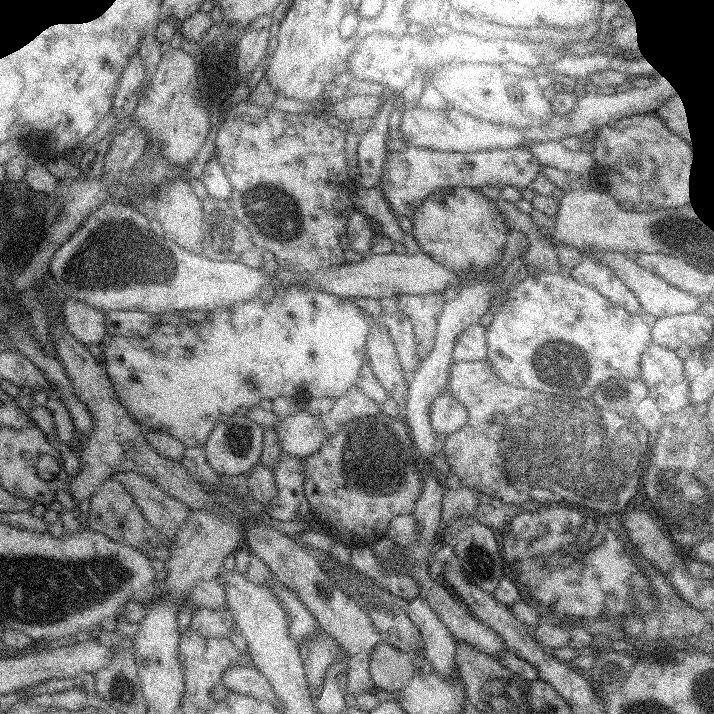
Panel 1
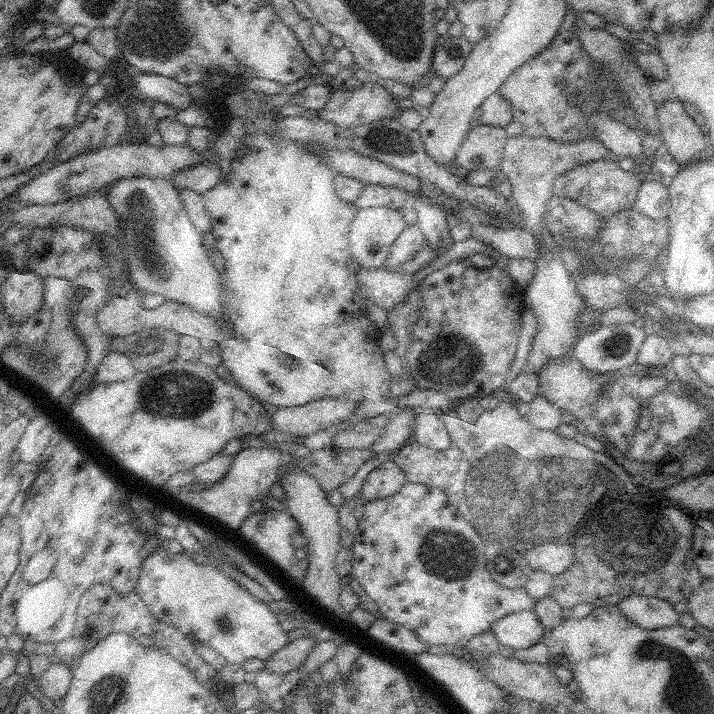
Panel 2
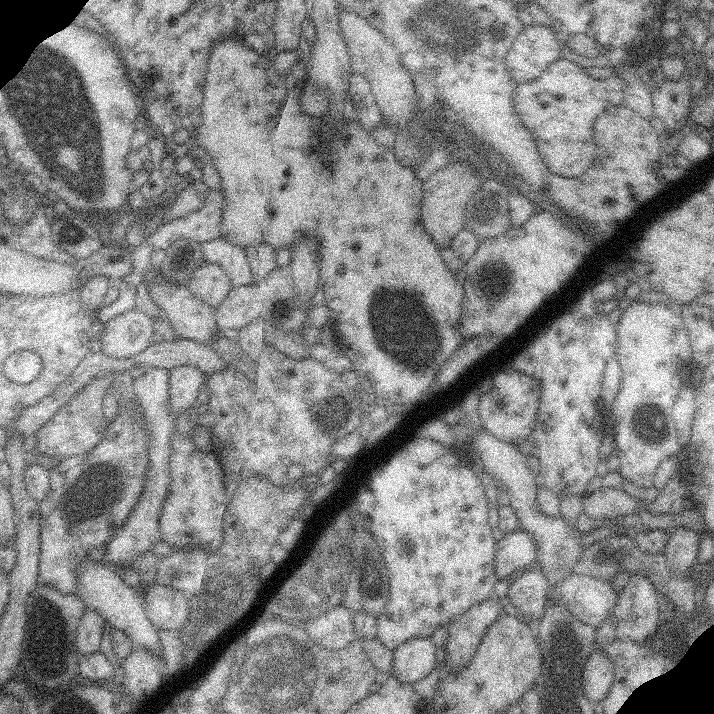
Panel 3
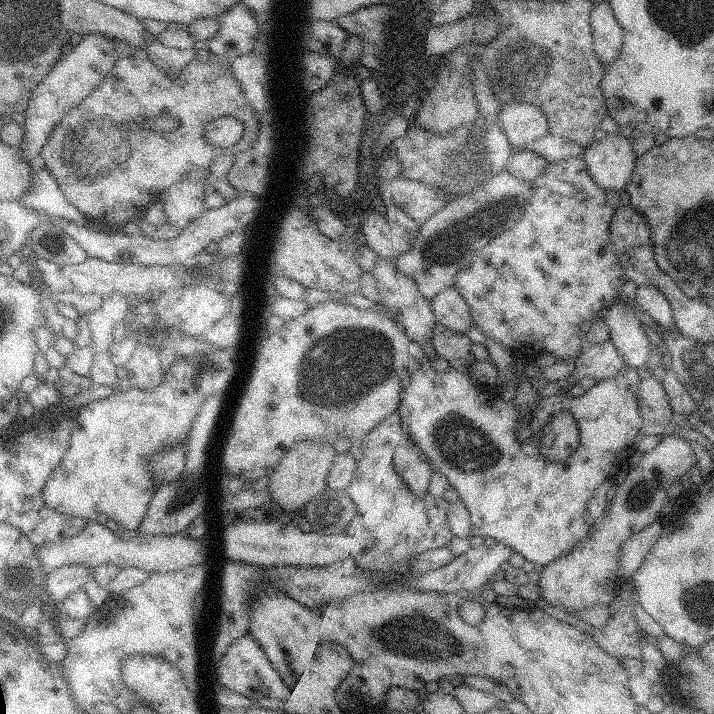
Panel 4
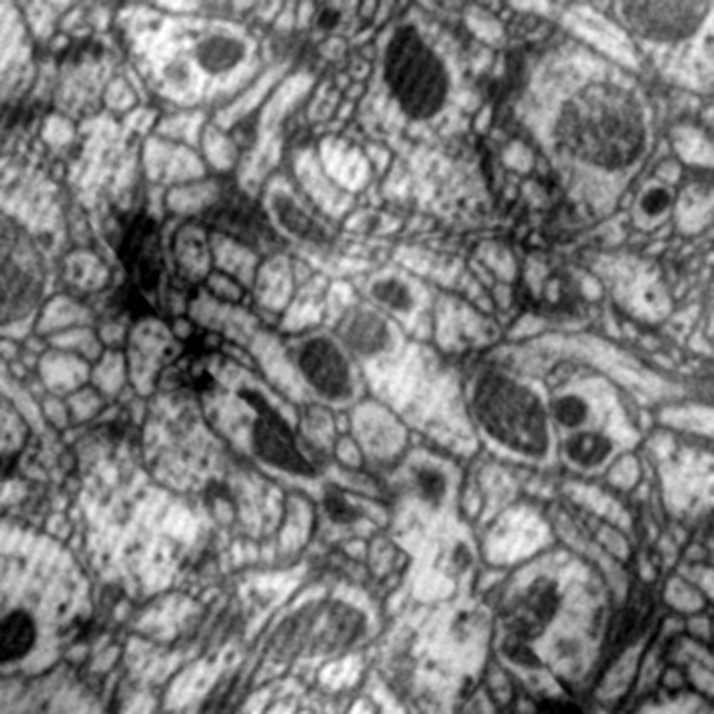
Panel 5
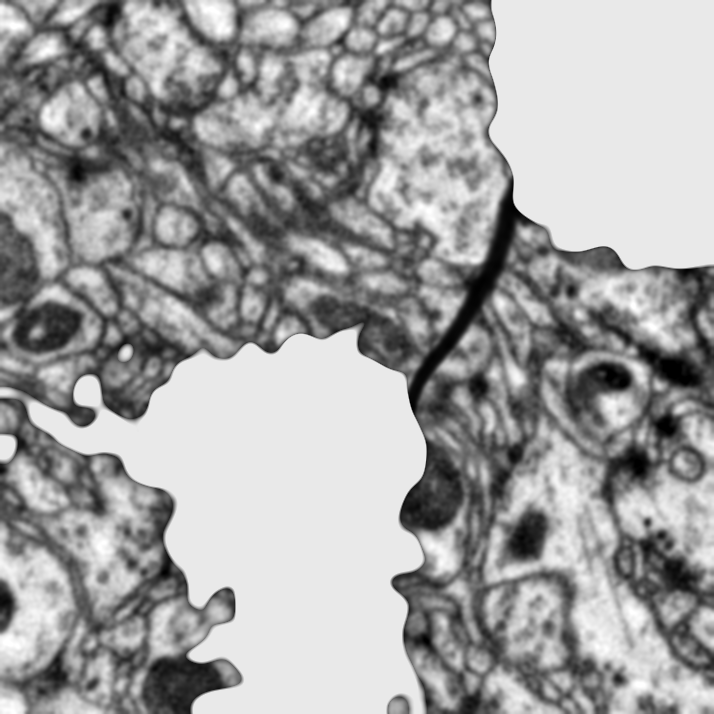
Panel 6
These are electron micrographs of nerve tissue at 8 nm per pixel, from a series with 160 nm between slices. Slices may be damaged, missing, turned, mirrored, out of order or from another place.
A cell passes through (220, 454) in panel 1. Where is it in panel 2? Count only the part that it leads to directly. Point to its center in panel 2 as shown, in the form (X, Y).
(372, 231)

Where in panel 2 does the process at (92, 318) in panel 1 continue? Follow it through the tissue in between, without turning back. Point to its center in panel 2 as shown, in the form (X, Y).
(200, 179)

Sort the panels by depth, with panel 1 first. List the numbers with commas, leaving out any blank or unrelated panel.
1, 2, 3, 4, 5, 6

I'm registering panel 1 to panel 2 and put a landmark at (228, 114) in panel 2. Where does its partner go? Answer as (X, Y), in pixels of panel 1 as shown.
(55, 399)

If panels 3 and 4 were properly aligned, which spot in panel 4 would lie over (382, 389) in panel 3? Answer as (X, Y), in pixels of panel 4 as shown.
(349, 311)

